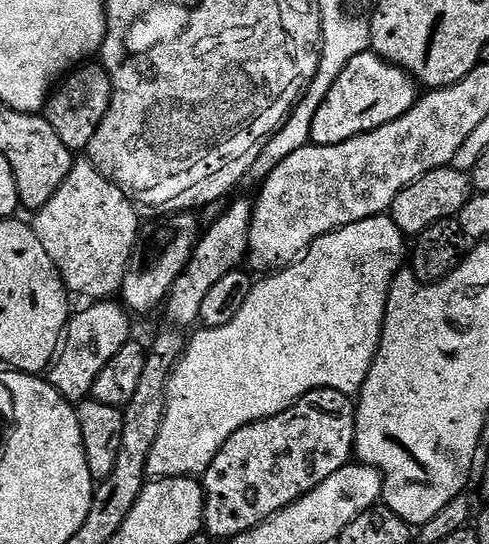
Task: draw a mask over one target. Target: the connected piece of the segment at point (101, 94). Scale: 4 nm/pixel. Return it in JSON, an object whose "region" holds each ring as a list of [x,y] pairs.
{"region":[[[81,64],[71,71],[53,89],[44,104],[42,117],[58,132],[58,140],[66,144],[74,152],[87,151],[90,140],[94,140],[94,132],[98,132],[98,124],[102,124],[102,116],[110,108],[112,99],[112,81],[102,64]]]}

